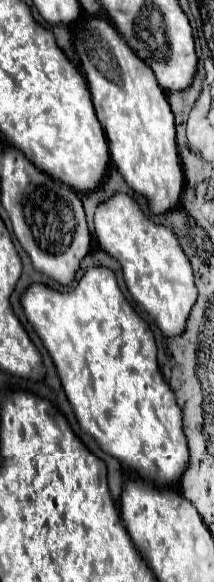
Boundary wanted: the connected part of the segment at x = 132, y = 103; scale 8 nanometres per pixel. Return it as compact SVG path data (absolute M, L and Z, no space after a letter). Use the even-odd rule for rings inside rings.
M81 16L71 24L71 38L117 170L129 188L147 200L151 212L163 214L177 208L185 174L177 154L173 112L157 78L153 78L153 70L133 54L121 34L103 18Z

